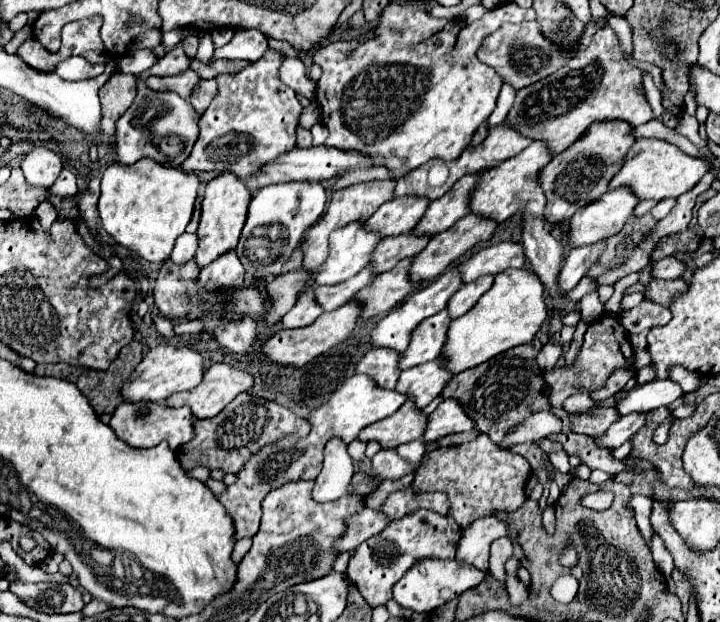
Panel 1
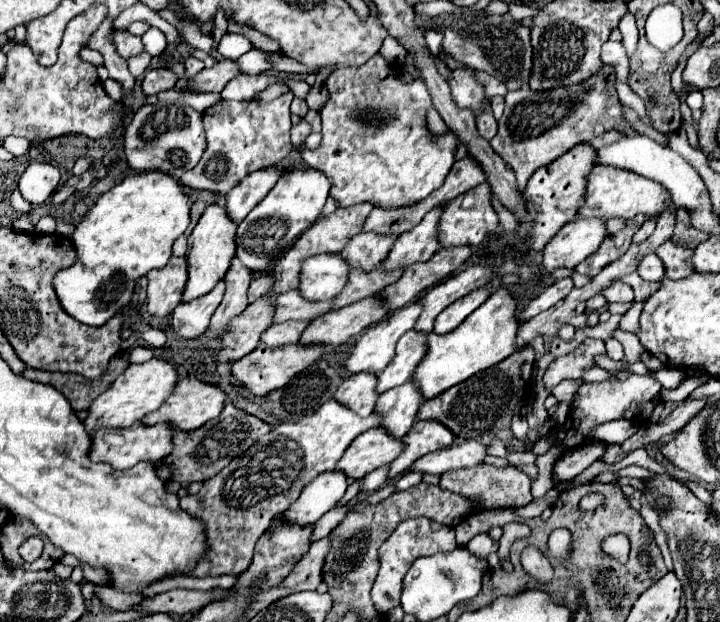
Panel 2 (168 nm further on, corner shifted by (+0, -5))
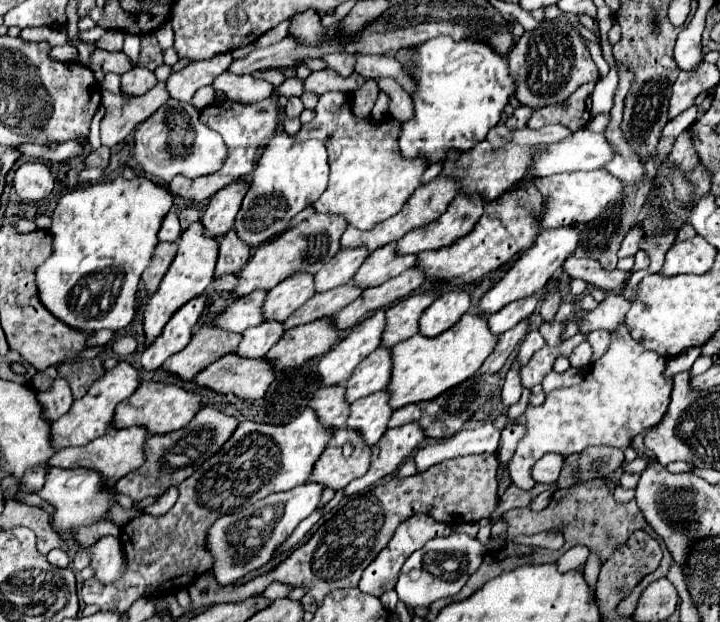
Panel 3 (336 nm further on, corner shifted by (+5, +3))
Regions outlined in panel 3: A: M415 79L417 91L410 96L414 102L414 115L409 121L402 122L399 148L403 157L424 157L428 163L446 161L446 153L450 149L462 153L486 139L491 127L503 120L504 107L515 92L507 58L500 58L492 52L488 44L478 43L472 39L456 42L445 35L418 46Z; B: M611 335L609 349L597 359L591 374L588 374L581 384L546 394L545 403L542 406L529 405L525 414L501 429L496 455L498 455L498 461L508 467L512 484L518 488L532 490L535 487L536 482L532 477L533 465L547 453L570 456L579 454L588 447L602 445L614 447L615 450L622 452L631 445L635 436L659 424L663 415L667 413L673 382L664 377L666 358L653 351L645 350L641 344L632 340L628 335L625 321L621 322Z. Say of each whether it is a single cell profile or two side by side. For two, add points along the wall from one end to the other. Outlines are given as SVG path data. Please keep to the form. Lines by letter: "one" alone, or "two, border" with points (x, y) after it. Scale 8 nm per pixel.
A: one
B: two, border (515, 422), (520, 422), (526, 429), (506, 465)

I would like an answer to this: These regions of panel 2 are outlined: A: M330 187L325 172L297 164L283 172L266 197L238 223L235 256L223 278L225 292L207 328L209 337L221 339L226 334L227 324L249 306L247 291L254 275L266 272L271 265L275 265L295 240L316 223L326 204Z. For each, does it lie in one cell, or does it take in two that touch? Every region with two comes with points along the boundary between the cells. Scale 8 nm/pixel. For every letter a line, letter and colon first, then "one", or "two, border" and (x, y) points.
A: two, border (235, 255), (245, 265), (255, 274)

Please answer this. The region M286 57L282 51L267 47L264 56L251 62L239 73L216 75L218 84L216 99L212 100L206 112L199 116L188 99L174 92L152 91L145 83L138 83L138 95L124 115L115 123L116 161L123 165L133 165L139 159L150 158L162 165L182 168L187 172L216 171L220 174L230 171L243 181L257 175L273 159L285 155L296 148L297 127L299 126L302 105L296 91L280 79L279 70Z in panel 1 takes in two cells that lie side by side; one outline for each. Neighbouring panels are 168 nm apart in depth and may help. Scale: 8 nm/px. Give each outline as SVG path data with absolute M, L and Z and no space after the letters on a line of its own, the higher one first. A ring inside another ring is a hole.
M267 47L264 56L251 62L251 65L239 73L216 75L215 81L218 84L216 99L213 99L206 112L199 116L198 138L193 145L192 152L182 162L182 170L187 172L216 171L218 174L230 171L243 181L247 181L257 175L257 172L260 172L273 159L296 148L297 127L303 108L296 97L296 91L280 79L279 70L285 59L282 51Z
M138 83L138 95L129 109L115 123L116 140L113 155L116 157L116 161L123 165L133 165L139 159L150 158L162 165L181 168L182 162L188 158L197 141L198 122L199 115L194 111L188 99L184 99L174 92L152 91L145 86L145 83Z

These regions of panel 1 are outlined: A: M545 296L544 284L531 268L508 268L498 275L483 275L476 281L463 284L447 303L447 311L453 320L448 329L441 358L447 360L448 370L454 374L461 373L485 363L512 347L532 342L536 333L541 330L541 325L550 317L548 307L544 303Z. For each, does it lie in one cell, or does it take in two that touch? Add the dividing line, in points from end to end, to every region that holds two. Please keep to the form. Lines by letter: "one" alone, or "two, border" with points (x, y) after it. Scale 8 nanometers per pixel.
A: two, border (495, 276), (491, 286), (471, 309), (453, 319)

